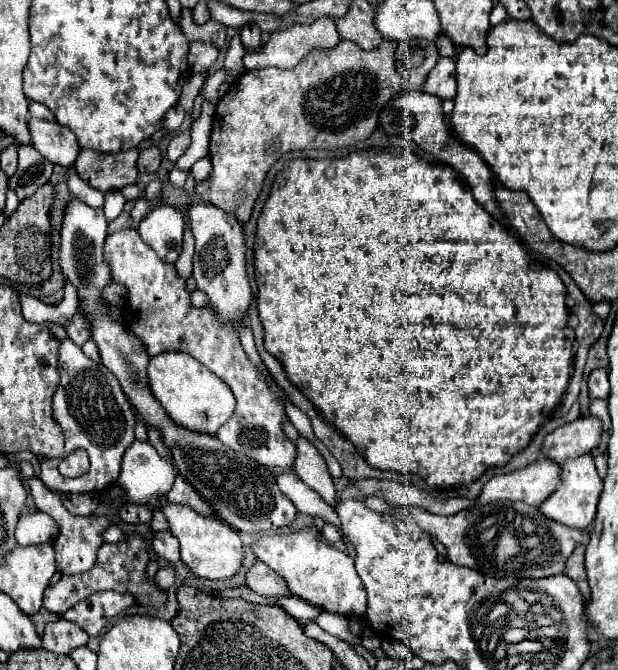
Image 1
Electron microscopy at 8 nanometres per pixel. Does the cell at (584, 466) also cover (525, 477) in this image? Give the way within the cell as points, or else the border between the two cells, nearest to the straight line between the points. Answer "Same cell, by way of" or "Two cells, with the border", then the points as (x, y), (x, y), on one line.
Two cells, with the border (538, 507), (557, 488), (557, 485), (559, 484), (559, 477), (561, 474), (561, 465)

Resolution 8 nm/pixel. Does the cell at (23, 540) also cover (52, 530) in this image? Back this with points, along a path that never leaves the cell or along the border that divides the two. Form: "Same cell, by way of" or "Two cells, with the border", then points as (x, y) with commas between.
Same cell, by way of (45, 528)

